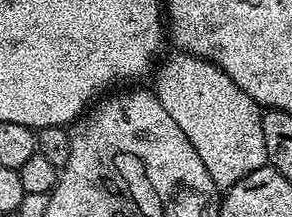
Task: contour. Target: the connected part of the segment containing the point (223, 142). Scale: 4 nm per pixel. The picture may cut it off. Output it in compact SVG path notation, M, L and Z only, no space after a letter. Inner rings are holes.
M192 56L192 106L180 110L180 100L164 100L164 112L176 120L180 132L188 136L188 144L196 148L196 156L208 168L208 176L220 188L236 184L242 177L267 165L264 128L262 127L263 107L248 96L216 64Z

